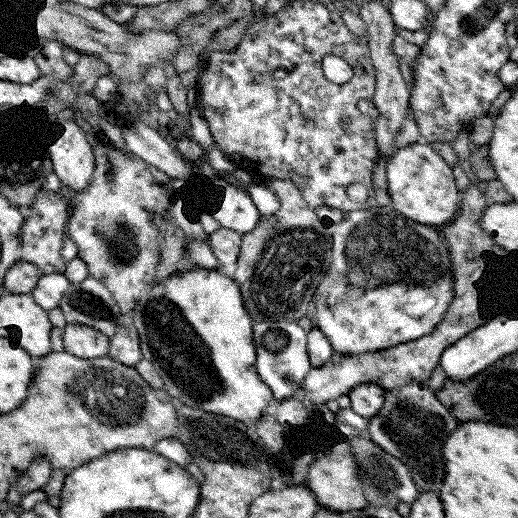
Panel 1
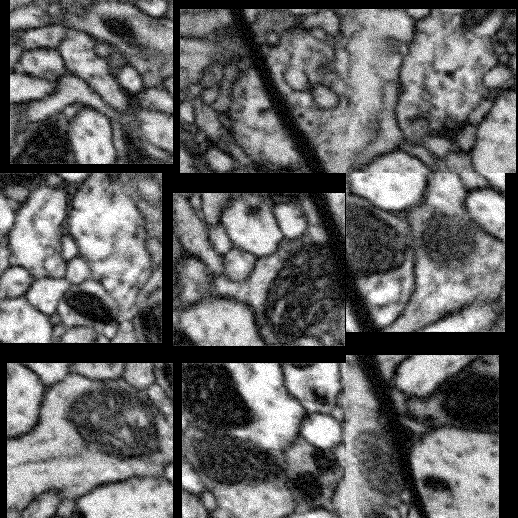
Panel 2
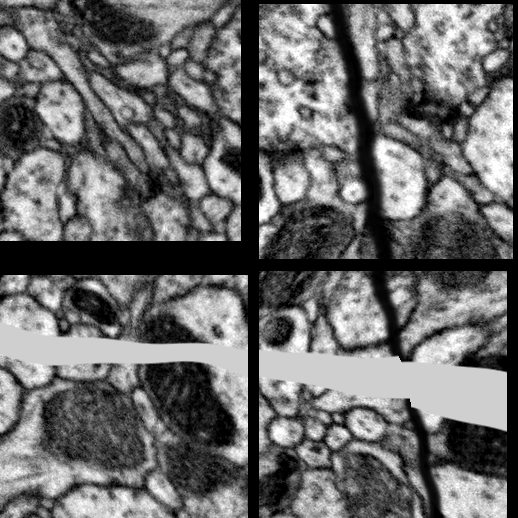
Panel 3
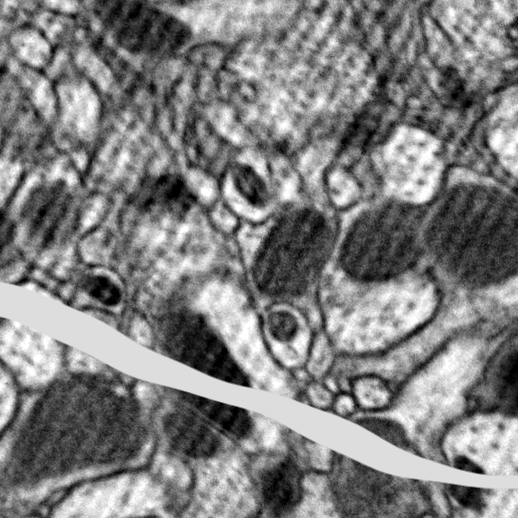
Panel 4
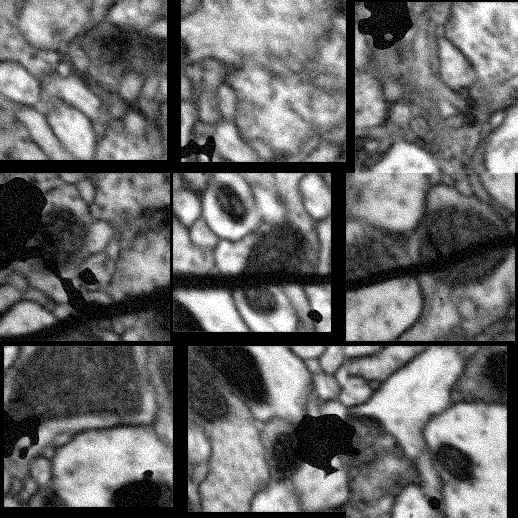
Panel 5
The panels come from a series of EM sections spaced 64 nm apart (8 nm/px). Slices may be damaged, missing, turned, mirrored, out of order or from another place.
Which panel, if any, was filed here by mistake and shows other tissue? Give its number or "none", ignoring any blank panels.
none

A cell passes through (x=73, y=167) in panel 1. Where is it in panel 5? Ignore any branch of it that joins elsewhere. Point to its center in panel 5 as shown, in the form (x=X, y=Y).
(x=72, y=127)

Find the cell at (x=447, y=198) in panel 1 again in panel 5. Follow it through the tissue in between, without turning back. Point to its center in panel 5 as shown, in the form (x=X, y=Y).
(x=387, y=186)

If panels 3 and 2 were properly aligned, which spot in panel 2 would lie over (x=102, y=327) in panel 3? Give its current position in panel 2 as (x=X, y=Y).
(x=100, y=328)

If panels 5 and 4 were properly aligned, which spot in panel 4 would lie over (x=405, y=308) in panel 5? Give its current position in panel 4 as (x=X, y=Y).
(x=416, y=309)

